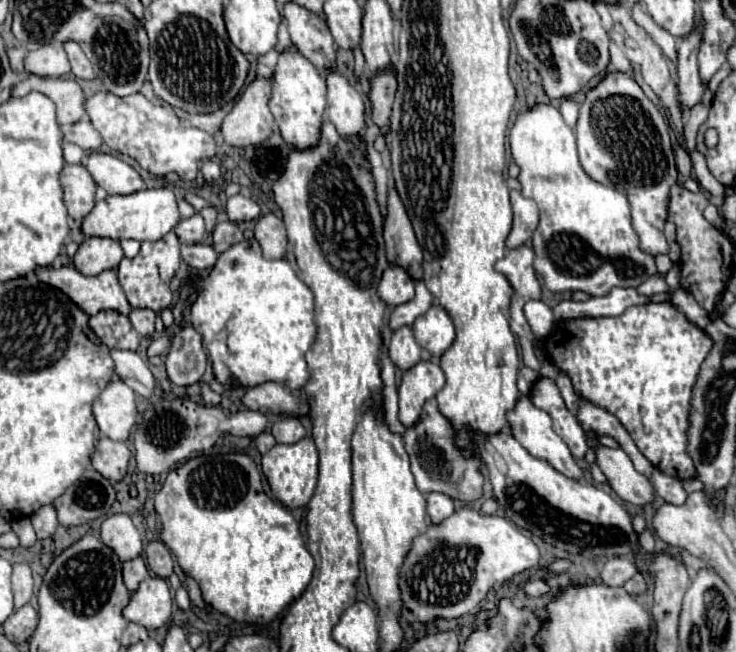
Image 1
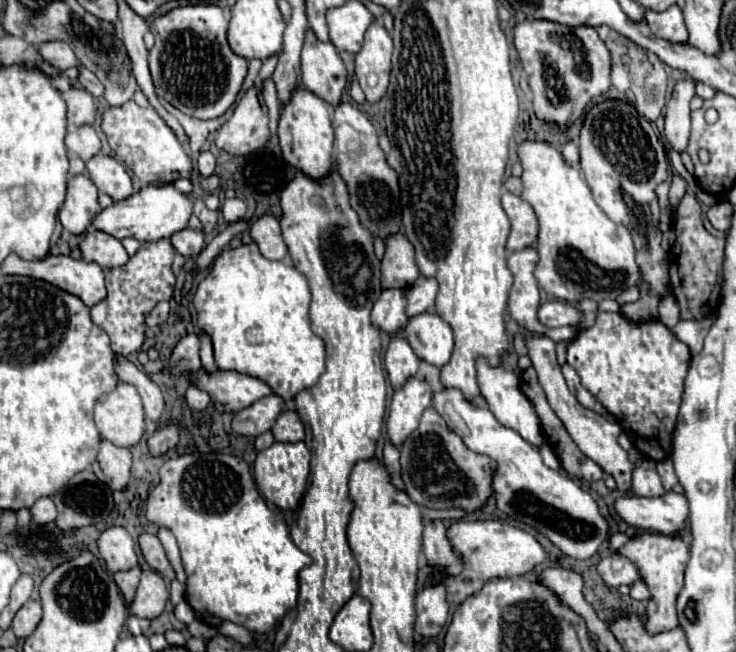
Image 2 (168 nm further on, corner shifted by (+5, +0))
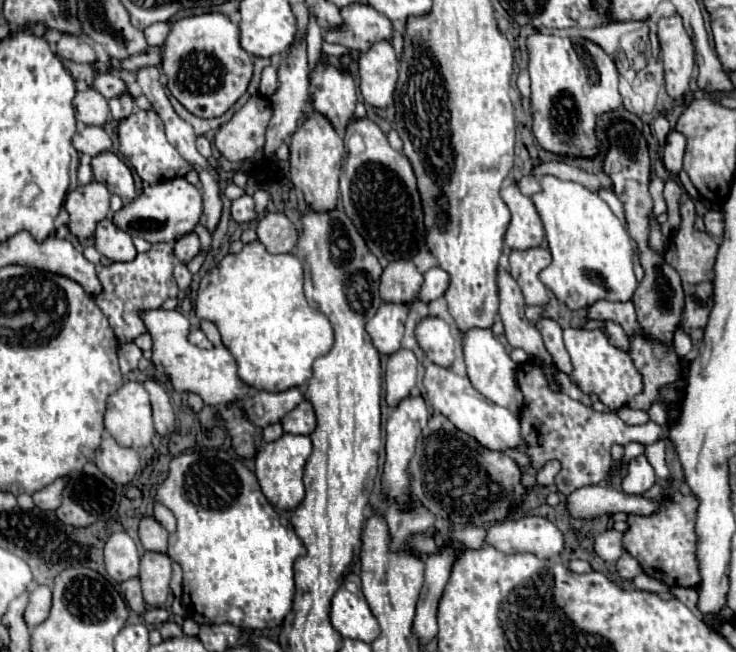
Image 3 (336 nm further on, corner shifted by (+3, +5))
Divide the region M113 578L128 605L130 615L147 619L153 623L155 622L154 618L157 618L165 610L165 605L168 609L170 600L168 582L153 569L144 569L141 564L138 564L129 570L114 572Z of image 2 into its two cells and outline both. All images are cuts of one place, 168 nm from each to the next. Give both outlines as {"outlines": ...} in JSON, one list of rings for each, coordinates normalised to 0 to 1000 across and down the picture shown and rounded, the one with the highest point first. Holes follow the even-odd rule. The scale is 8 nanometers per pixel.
{"outlines":[[[[188,865],[188,868],[175,874],[154,879],[156,894],[159,894],[164,913],[167,913],[173,926],[178,925],[182,919],[194,873],[194,868]]],[[[194,873],[185,911],[178,925],[174,925],[177,943],[211,954],[224,928],[228,934],[231,911],[228,893],[208,873]]]]}

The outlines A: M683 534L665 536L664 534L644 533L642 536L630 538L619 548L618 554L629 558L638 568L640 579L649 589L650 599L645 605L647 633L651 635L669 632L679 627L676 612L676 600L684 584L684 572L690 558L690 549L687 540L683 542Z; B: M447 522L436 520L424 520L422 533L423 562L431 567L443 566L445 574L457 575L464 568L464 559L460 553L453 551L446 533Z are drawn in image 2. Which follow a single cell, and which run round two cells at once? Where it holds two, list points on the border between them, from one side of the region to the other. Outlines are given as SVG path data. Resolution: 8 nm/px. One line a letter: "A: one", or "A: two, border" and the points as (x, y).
A: one
B: one

